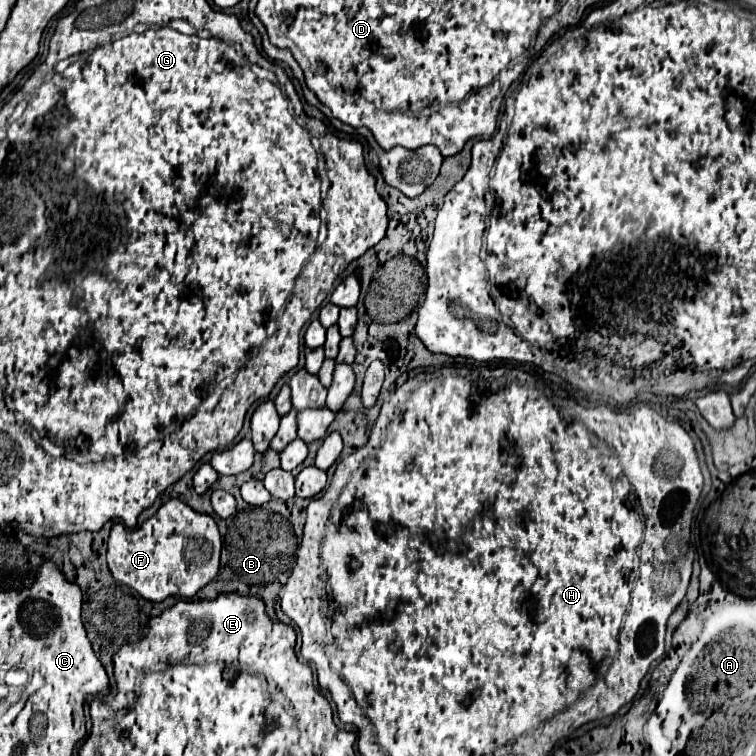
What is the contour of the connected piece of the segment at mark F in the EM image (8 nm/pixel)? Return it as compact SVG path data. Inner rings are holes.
M179 498L167 500L155 516L135 530L115 522L107 546L107 564L113 578L153 602L161 602L167 596L195 596L219 574L219 556L221 534L215 520L205 512L195 512Z

